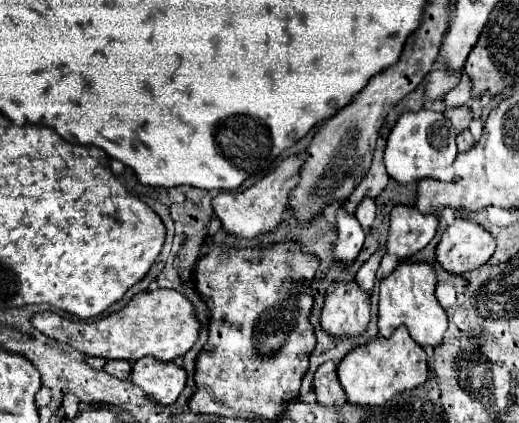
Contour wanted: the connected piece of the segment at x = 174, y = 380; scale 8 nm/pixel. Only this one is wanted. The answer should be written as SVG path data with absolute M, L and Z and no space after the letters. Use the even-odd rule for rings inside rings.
M142 357L132 365L130 379L162 405L170 405L186 387L186 371L174 361L156 361Z

